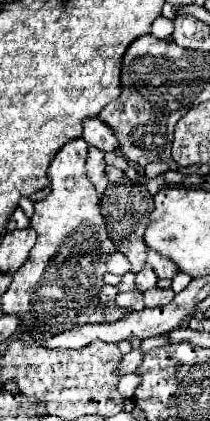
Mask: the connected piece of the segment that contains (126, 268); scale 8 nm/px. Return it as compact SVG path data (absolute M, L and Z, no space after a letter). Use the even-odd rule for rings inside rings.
M121 252L110 253L107 255L105 265L108 272L119 276L123 276L131 271L131 265L128 259Z

